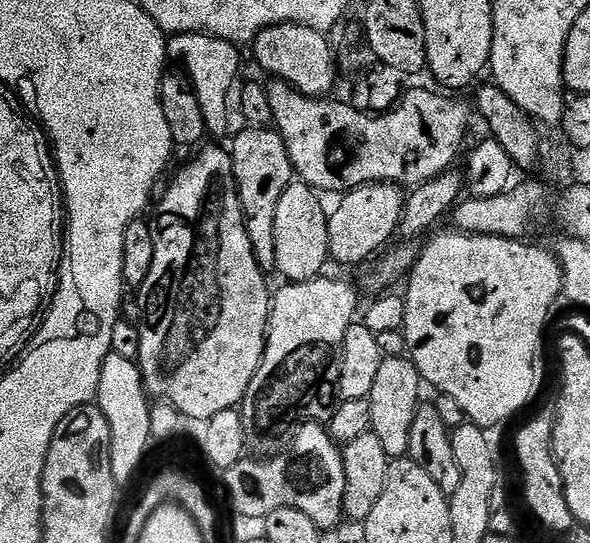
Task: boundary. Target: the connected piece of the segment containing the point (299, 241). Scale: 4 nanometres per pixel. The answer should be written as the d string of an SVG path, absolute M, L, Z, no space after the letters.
M301 180L291 182L290 187L280 196L280 204L276 204L276 270L282 273L290 282L306 282L309 278L317 278L323 273L326 262L331 261L330 241L328 240L327 207L322 207L314 187L306 185Z

